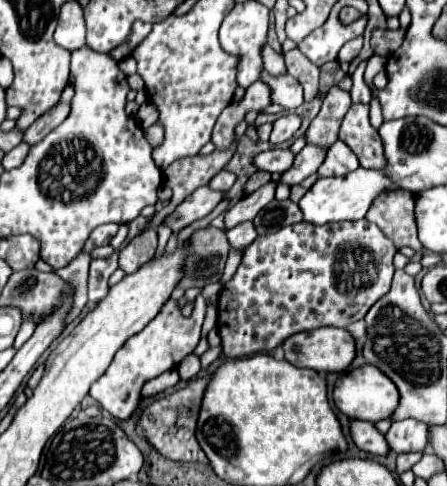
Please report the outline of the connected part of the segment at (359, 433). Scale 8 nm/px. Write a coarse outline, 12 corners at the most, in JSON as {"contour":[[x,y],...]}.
{"contour":[[352,421],[352,439],[370,455],[390,453],[372,423]]}

